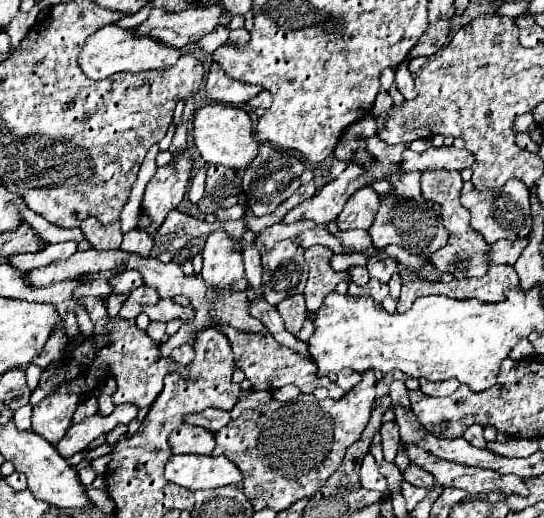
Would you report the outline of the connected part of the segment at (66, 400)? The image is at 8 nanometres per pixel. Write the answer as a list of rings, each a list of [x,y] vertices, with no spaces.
[[[86,297],[84,309],[88,311],[94,323],[94,333],[88,337],[74,339],[66,347],[62,355],[66,377],[54,393],[46,395],[34,407],[32,415],[32,431],[44,437],[52,445],[56,445],[62,439],[62,435],[72,427],[72,415],[76,411],[78,401],[84,397],[84,393],[94,391],[94,387],[102,377],[114,377],[118,381],[118,391],[114,393],[114,405],[134,403],[138,407],[150,407],[156,401],[156,395],[160,395],[164,387],[164,377],[170,375],[172,371],[188,379],[188,367],[172,361],[170,357],[168,359],[162,357],[158,343],[152,341],[146,335],[146,331],[140,331],[134,319],[110,317],[106,311],[106,303],[98,297]]]

